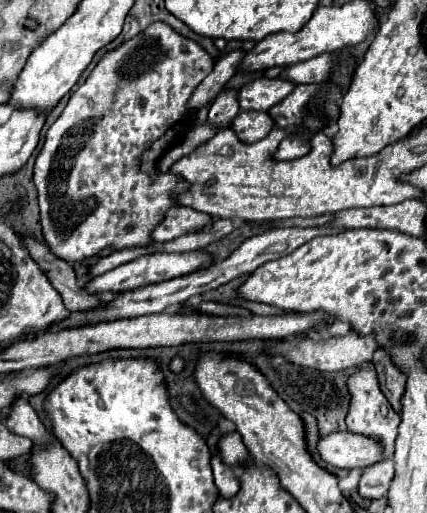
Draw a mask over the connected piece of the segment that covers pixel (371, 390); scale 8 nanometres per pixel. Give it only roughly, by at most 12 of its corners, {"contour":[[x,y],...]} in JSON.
{"contour":[[375,372],[349,376],[349,432],[379,440],[385,458],[401,418],[387,404]]}

